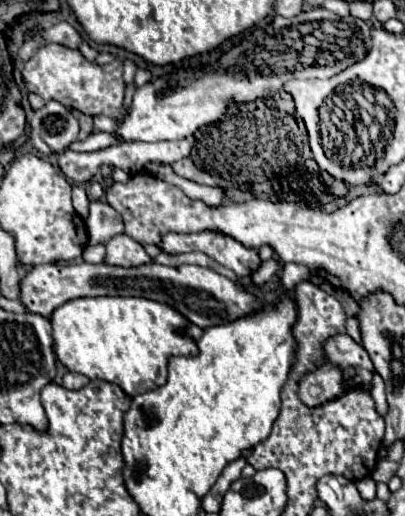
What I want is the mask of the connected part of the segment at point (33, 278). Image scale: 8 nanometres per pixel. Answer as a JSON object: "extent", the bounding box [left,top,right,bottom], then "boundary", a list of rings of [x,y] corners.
{"extent":[21,262,263,328],"boundary":[[[155,262],[137,268],[109,264],[43,264],[35,266],[21,282],[21,302],[27,310],[41,316],[51,316],[51,312],[67,300],[83,296],[141,296],[165,302],[185,314],[185,318],[199,328],[229,324],[229,320],[239,320],[241,316],[249,316],[263,308],[263,300],[255,294],[203,266],[161,266]]]}

